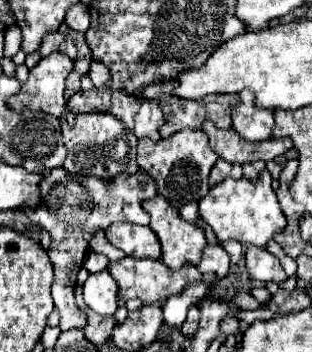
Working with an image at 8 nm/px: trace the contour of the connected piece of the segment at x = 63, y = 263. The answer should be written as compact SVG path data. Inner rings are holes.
M58 167L48 171L40 181L40 205L36 209L34 223L46 229L52 237L52 245L48 249L48 257L54 267L54 283L52 283L52 299L56 309L60 311L60 329L68 331L74 327L84 327L86 317L74 301L76 273L82 265L82 255L88 253L88 241L94 237L98 229L106 229L114 221L128 221L134 225L148 225L150 215L142 209L142 203L156 195L154 181L138 171L136 175L120 175L112 181L96 179L96 177L80 177L70 175L66 169Z

